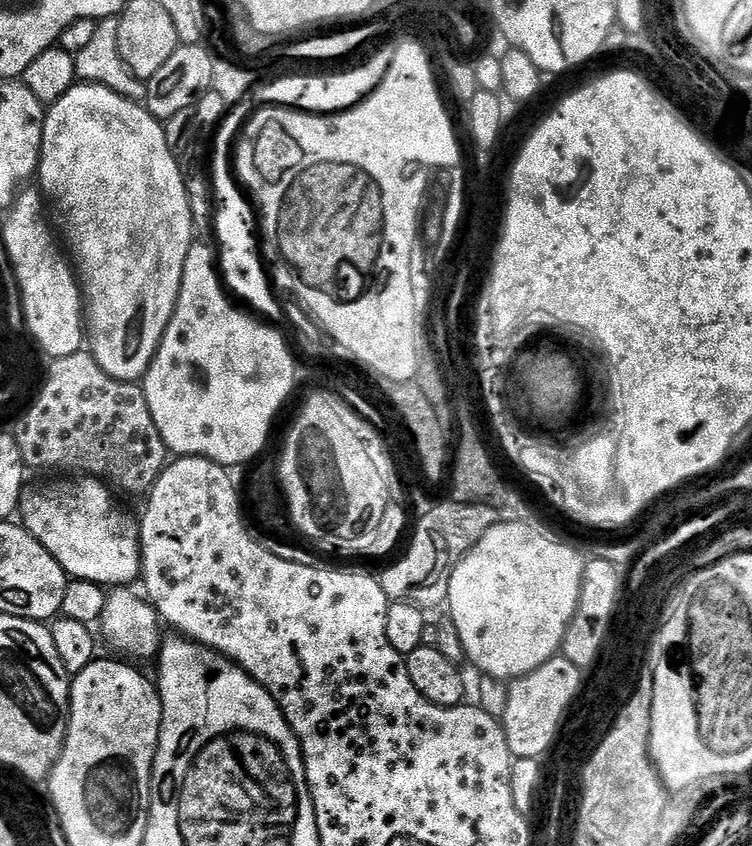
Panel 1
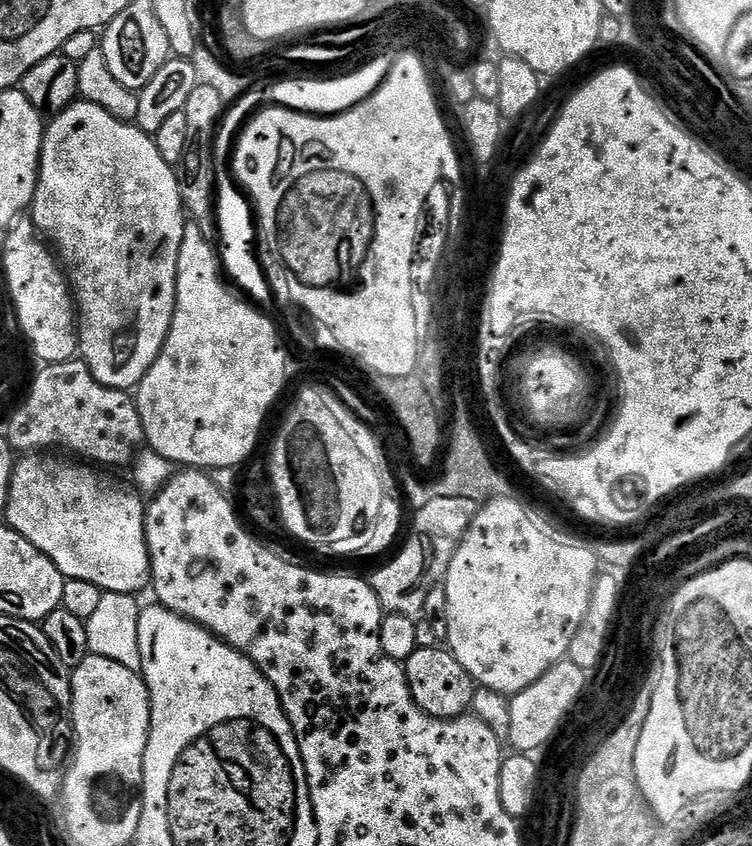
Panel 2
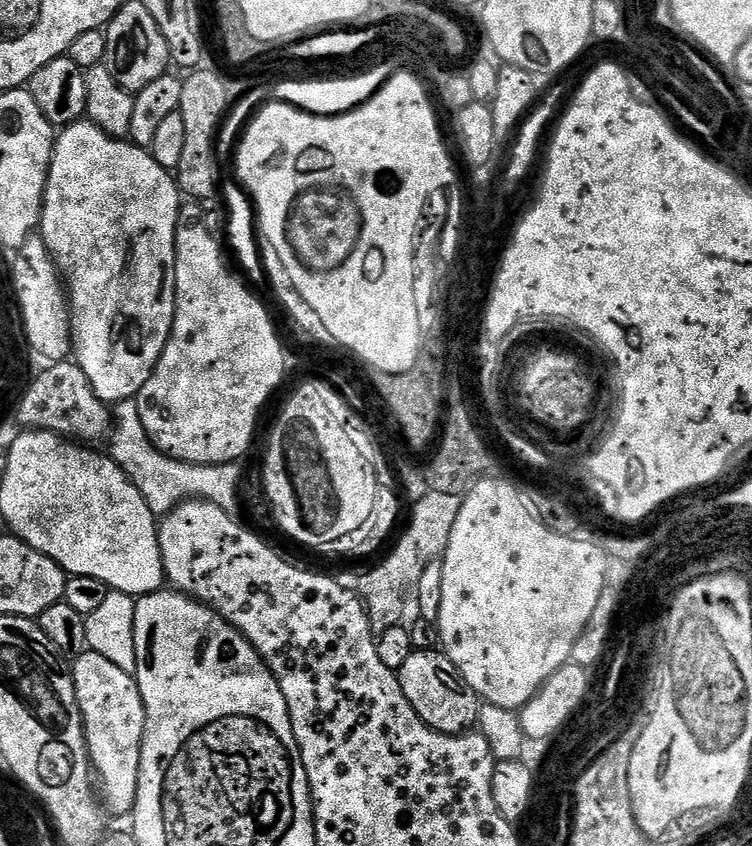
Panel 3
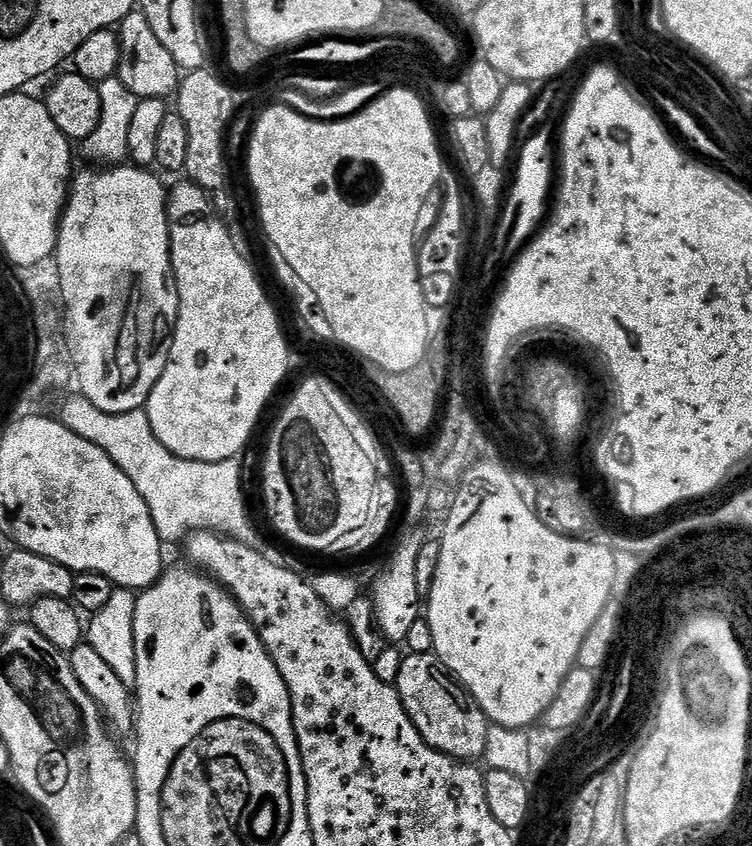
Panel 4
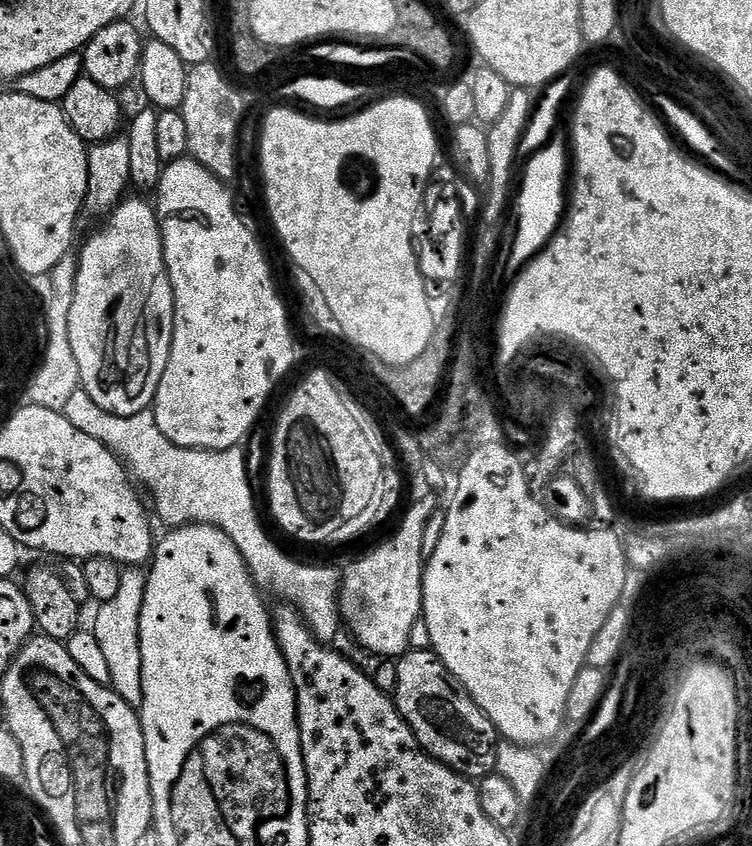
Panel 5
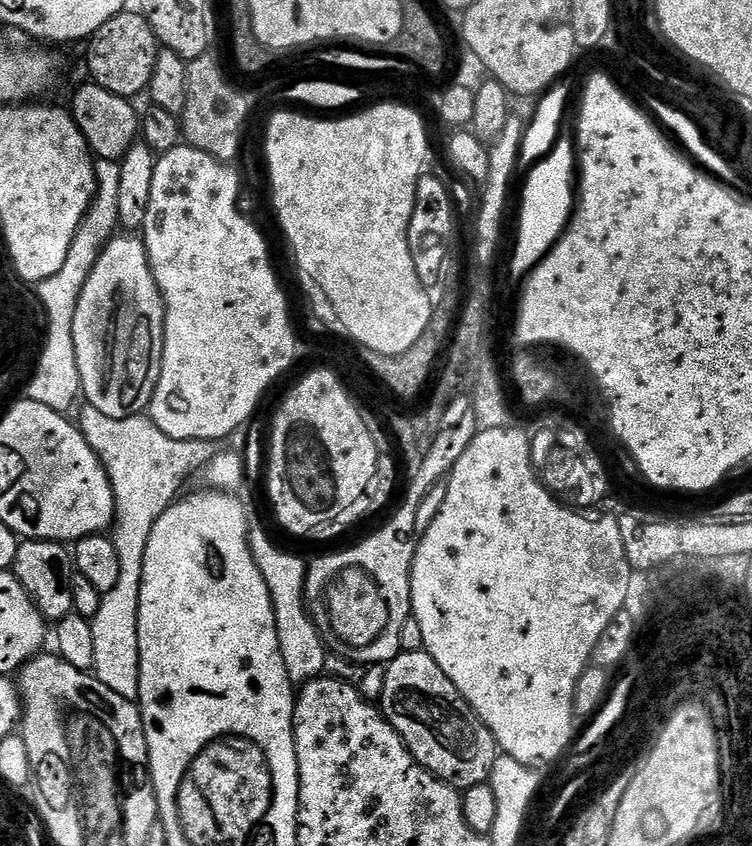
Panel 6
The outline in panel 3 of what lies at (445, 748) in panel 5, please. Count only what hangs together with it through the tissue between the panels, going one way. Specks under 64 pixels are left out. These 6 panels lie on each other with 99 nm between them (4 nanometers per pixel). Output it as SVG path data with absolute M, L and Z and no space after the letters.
M413 651L398 673L402 694L414 706L418 718L442 734L458 736L477 727L480 718L480 695L456 671L454 662L443 651Z

